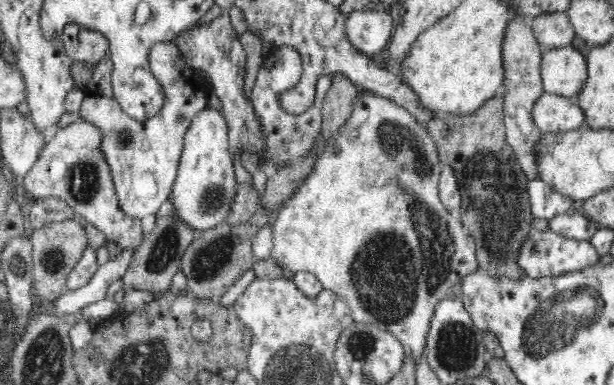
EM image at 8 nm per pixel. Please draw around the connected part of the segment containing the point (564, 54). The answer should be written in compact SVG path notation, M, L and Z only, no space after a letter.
M572 46L543 51L541 77L545 93L576 99L588 84L588 61Z

